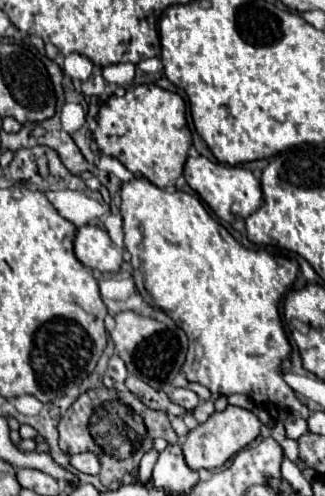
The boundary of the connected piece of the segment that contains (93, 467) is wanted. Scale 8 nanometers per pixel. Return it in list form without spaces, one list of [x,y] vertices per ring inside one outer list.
[[[91,452],[71,454],[69,464],[83,474],[93,474],[95,476],[99,472],[99,458],[97,458],[97,454],[91,454]]]

